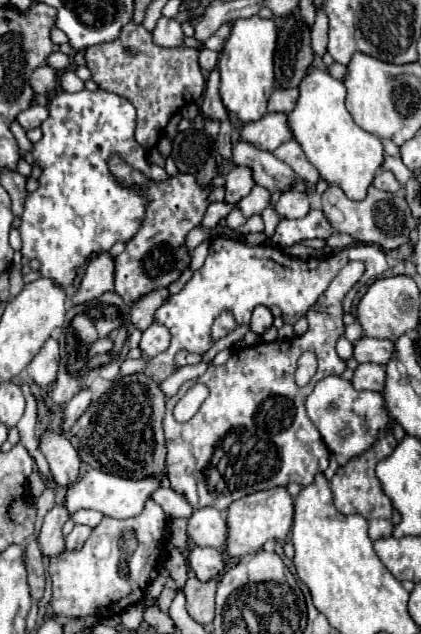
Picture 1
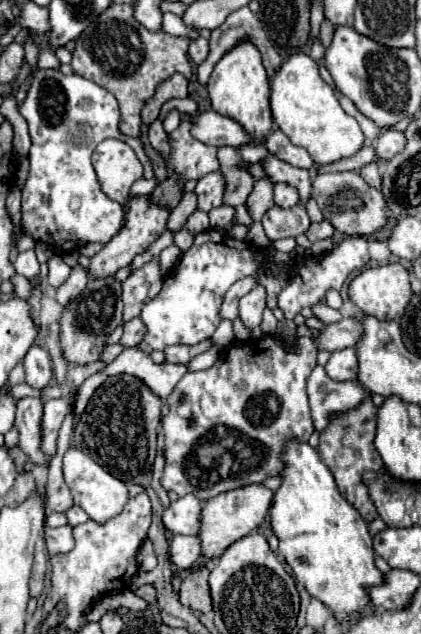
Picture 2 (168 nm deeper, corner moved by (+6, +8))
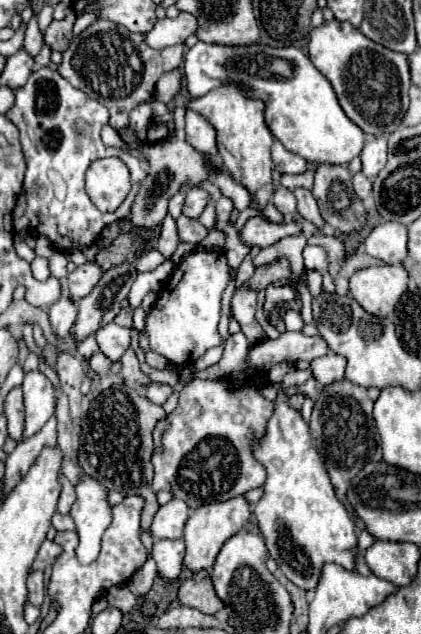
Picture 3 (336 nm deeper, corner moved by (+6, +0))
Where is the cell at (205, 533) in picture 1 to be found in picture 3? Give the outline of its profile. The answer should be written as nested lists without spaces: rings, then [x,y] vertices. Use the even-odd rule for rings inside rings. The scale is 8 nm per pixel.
[[[172,498],[168,504],[160,506],[152,522],[152,536],[156,540],[178,540],[184,536],[184,524],[188,520],[190,508],[186,502]]]

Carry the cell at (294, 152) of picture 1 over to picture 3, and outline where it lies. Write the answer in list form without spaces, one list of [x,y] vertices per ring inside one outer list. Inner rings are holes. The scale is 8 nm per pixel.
[[[274,140],[272,144],[272,162],[274,162],[274,170],[280,174],[302,174],[306,172],[308,166],[304,158],[288,152],[278,140]]]

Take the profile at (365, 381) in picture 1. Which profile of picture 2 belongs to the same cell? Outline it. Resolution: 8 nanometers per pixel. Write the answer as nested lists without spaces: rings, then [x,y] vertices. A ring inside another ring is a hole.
[[[354,348],[330,352],[330,358],[328,358],[324,370],[332,380],[356,380],[358,374],[356,374],[356,352],[354,352]]]

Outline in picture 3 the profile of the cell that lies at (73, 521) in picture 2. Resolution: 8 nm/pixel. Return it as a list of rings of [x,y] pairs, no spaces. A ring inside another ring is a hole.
[[[58,512],[52,516],[52,526],[56,530],[76,530],[76,524],[72,522],[72,518],[64,516],[64,514],[58,514]]]

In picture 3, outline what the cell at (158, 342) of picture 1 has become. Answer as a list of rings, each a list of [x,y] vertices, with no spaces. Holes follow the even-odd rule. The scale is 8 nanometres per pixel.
[[[112,322],[108,326],[102,326],[94,336],[100,344],[100,350],[114,362],[120,360],[122,354],[130,348],[130,328],[126,326],[118,326]]]

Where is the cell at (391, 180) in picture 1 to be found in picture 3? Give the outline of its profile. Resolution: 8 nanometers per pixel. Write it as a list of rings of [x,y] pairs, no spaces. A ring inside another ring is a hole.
[[[362,172],[354,174],[352,182],[354,182],[354,192],[356,192],[362,200],[364,200],[364,198],[368,198],[368,196],[372,194],[372,182],[370,182],[368,178],[364,178],[364,174],[362,174]]]

